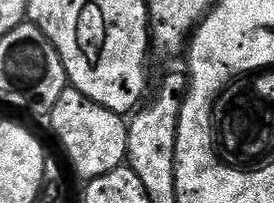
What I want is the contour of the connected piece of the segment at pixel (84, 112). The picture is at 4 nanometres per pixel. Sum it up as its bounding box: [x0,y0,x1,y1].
[49,88,128,180]

